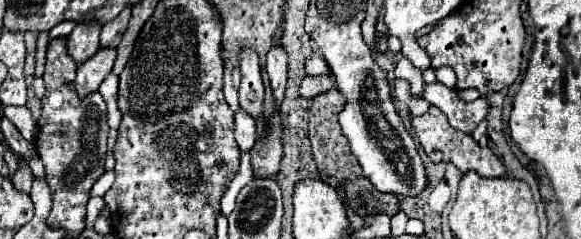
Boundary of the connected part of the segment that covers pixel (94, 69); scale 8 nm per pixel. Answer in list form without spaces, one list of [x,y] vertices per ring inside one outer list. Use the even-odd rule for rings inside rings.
[[[97,51],[89,63],[83,63],[77,67],[77,79],[75,89],[77,95],[83,99],[99,89],[103,79],[111,73],[111,67],[115,63],[115,51]]]

